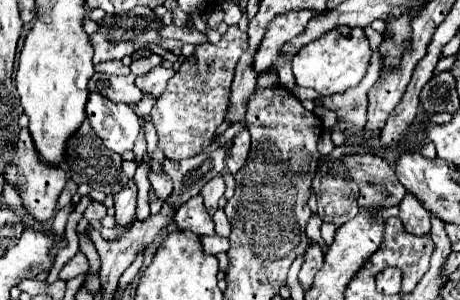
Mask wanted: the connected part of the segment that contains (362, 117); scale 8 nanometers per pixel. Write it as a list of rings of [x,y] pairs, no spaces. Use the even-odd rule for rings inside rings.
[[[370,25],[364,29],[368,41],[370,41],[370,47],[374,49],[372,53],[372,61],[370,61],[370,67],[368,67],[368,73],[366,77],[362,79],[362,83],[354,89],[348,89],[340,95],[332,95],[332,97],[320,97],[320,103],[326,107],[326,109],[332,109],[340,121],[348,121],[348,123],[354,123],[358,129],[348,129],[348,135],[354,135],[358,137],[360,131],[364,129],[366,125],[366,113],[368,104],[368,92],[374,83],[378,81],[380,77],[380,55],[378,55],[378,45],[382,43],[382,35],[378,31],[374,31]]]

